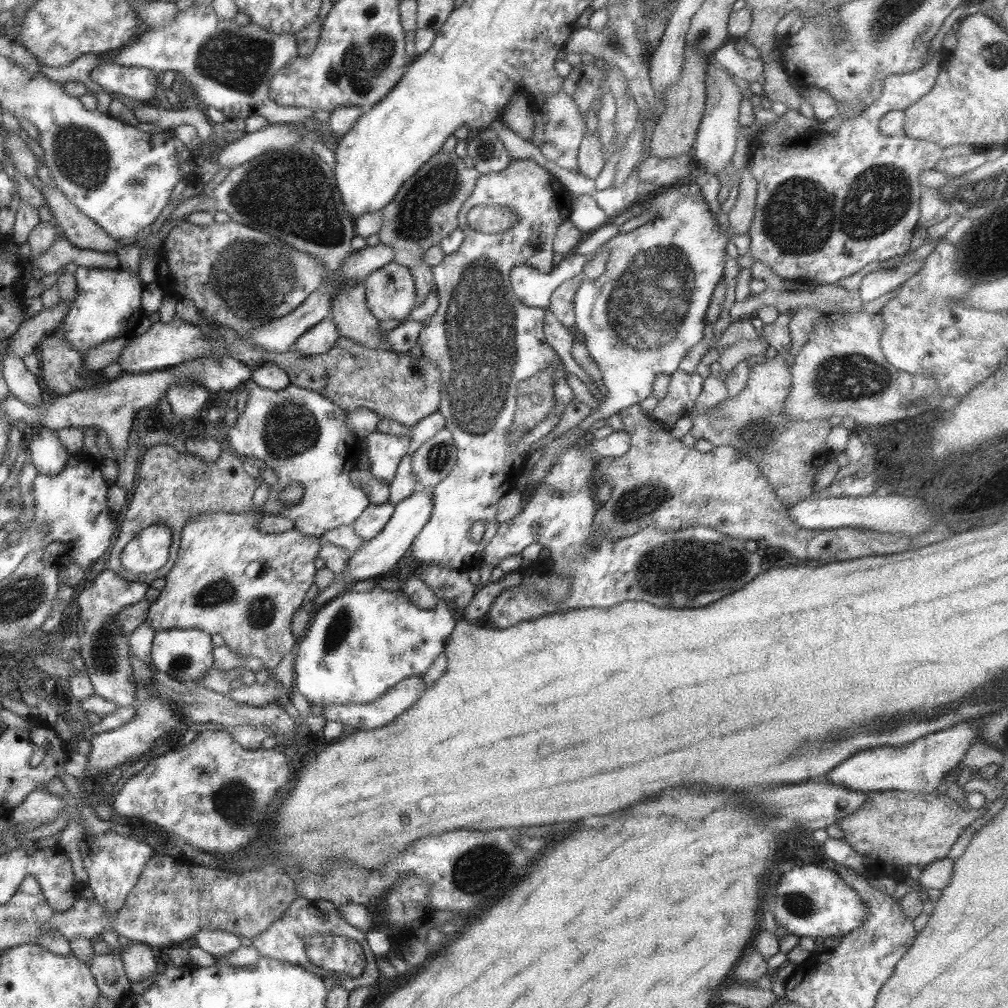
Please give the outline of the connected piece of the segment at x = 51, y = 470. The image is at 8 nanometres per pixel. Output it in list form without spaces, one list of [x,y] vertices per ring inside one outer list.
[[[37,427],[29,430],[25,444],[28,460],[40,477],[58,476],[69,459],[70,453],[52,429]]]

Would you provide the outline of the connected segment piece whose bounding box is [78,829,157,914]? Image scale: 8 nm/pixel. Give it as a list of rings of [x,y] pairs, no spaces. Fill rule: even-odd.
[[[108,829],[97,836],[86,830],[83,834],[82,840],[78,842],[78,850],[90,878],[86,887],[92,890],[95,902],[100,904],[107,914],[115,914],[126,902],[128,894],[146,866],[146,861],[157,850],[129,836],[120,836],[114,829]]]

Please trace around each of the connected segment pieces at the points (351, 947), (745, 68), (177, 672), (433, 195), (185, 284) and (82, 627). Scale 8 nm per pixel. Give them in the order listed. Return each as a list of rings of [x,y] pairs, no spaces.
[[[314,935],[305,938],[305,951],[309,961],[324,970],[357,978],[364,970],[366,959],[356,939],[340,935]]]
[[[734,43],[722,45],[713,53],[714,62],[728,73],[742,78],[742,85],[749,86],[763,73],[765,64],[762,59],[751,59],[736,50]]]
[[[169,629],[154,636],[150,658],[152,669],[165,672],[177,681],[196,681],[206,678],[208,670],[213,668],[213,650],[211,635],[197,629]]]
[[[440,150],[414,176],[402,183],[394,198],[381,210],[382,228],[378,232],[380,243],[392,247],[392,262],[410,269],[416,287],[415,306],[420,306],[435,288],[432,267],[426,266],[421,258],[426,250],[439,245],[441,240],[459,229],[458,214],[480,175],[475,167],[466,167],[464,160],[456,154],[446,154]]]
[[[184,220],[180,222],[178,226],[172,228],[169,235],[163,241],[161,248],[158,250],[158,267],[157,267],[157,282],[167,295],[176,297],[179,300],[185,299],[194,302],[199,314],[203,316],[203,320],[207,324],[214,324],[214,326],[226,326],[226,328],[232,328],[234,332],[248,332],[254,330],[263,324],[266,324],[272,320],[278,320],[283,316],[290,314],[295,308],[298,308],[306,297],[312,292],[316,291],[318,287],[325,280],[325,268],[323,264],[315,259],[315,256],[309,255],[294,250],[289,244],[281,241],[279,238],[273,237],[272,235],[264,232],[258,232],[257,229],[249,228],[248,226],[242,225],[240,222],[230,220],[224,224],[218,224],[214,222],[208,226],[196,226]]]
[[[107,569],[96,576],[89,588],[77,591],[74,597],[75,631],[81,643],[80,657],[84,664],[82,671],[89,676],[95,696],[114,704],[116,708],[126,708],[137,702],[139,688],[130,665],[128,636],[116,625],[115,616],[117,612],[143,600],[149,587],[140,582],[126,581]]]

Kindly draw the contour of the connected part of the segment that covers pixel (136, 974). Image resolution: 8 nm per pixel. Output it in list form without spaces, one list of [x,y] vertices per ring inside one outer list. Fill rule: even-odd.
[[[130,942],[120,951],[120,957],[131,982],[140,982],[156,974],[157,949],[148,944]]]

